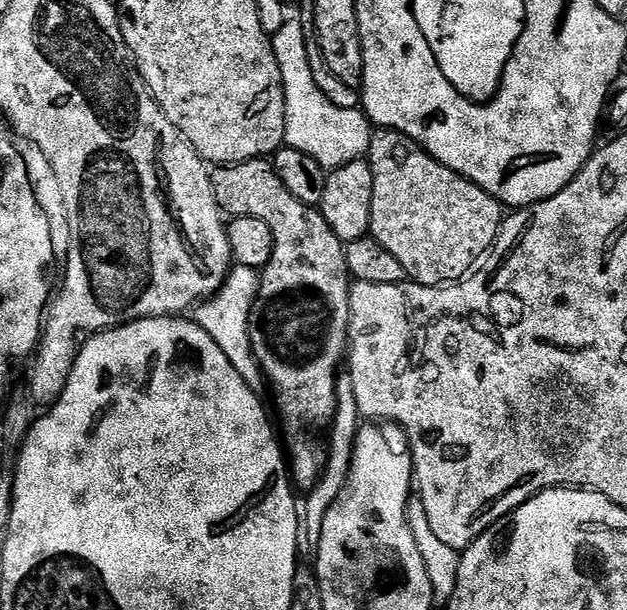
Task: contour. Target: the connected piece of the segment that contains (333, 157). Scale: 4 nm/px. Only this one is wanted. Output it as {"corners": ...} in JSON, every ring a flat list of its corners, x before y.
{"corners":[[290,17,272,37,284,85,285,146,300,149,300,153,308,153,308,157,316,157,316,161,320,161,320,165,327,169,343,167,369,152,372,124,361,110,340,109,332,105,324,93,320,93,312,77,312,65,308,65,307,34,307,28,302,28,301,21]]}

